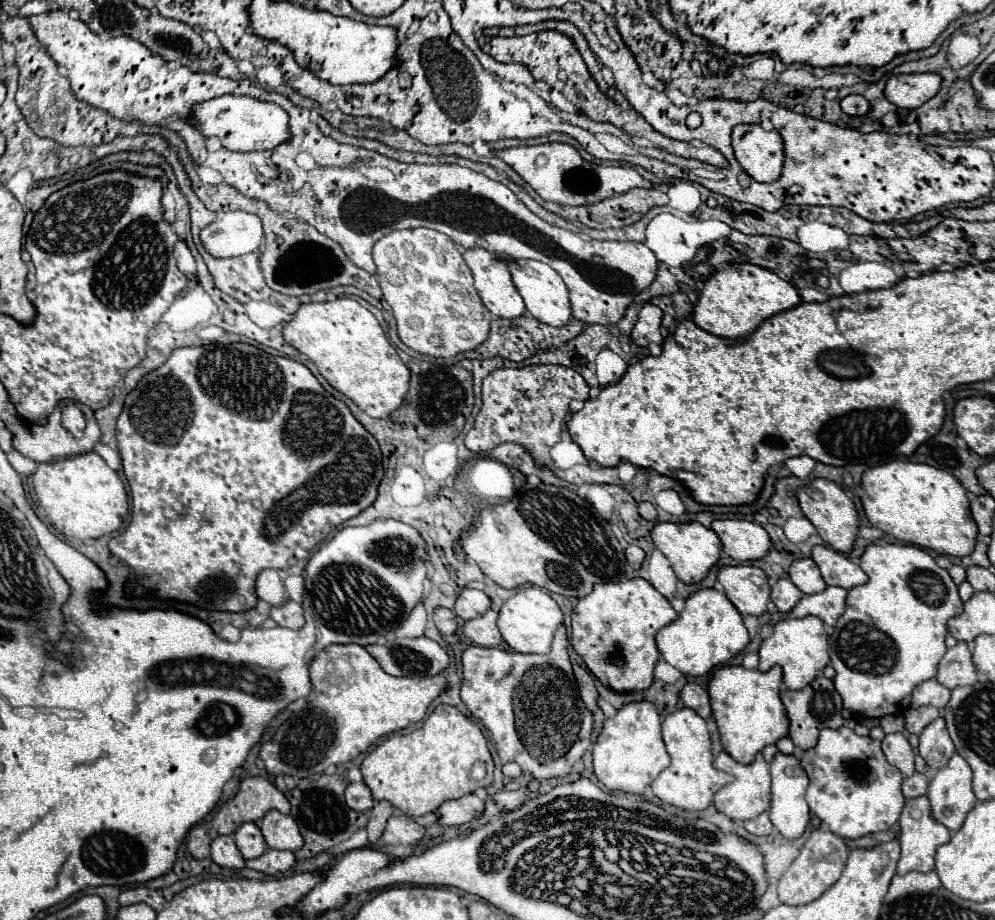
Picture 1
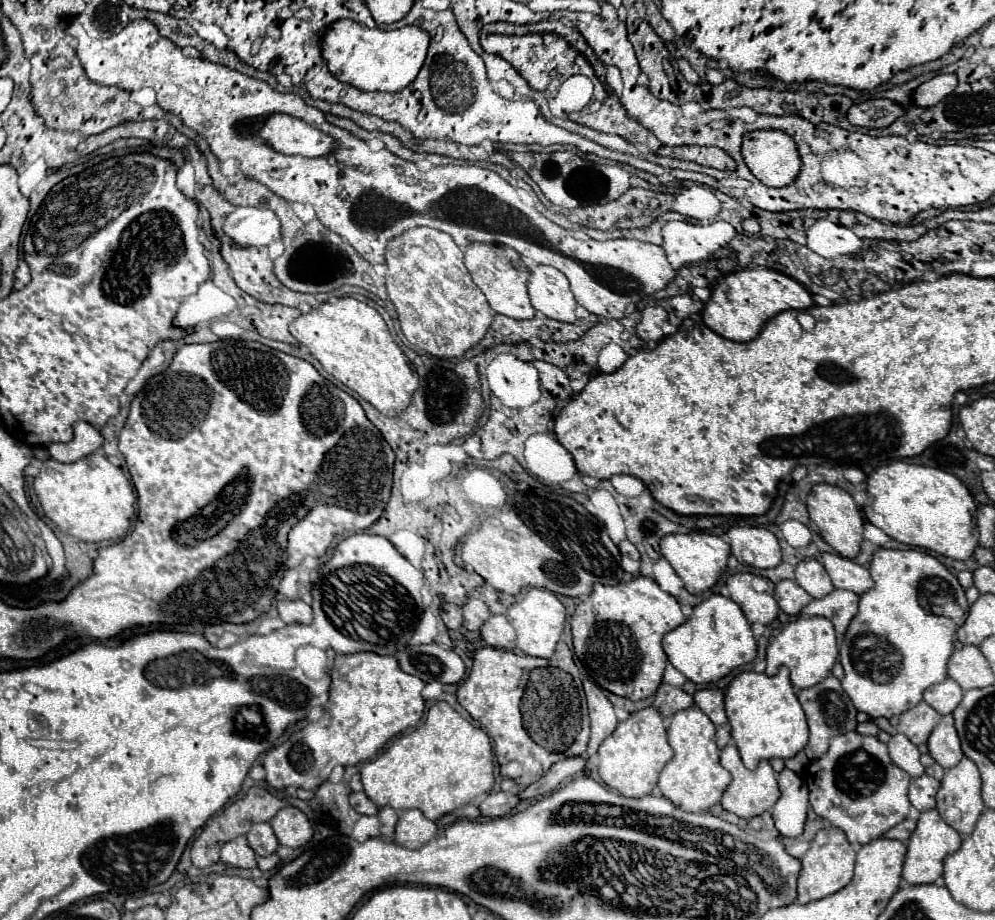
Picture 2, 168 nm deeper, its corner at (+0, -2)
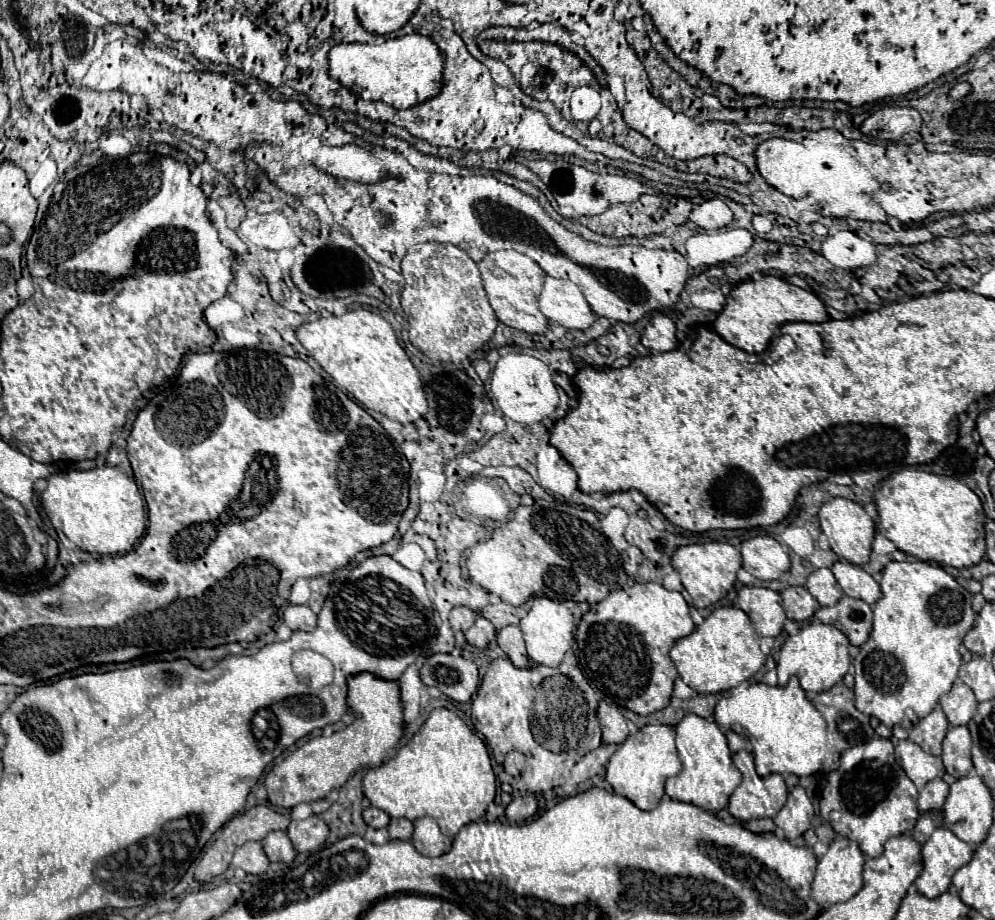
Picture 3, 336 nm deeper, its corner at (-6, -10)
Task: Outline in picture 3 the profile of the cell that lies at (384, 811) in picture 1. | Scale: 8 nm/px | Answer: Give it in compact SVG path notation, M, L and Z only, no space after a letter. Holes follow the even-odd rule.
M392 818L390 826L388 826L388 834L390 838L398 838L398 840L410 840L414 832L414 826L410 820L406 818Z

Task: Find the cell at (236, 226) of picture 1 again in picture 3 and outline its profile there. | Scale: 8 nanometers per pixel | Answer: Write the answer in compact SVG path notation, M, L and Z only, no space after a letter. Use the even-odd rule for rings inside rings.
M276 210L270 214L252 214L240 224L240 234L248 242L270 248L270 250L282 250L282 248L294 248L300 244L300 236L294 230L294 226L288 222L284 212Z

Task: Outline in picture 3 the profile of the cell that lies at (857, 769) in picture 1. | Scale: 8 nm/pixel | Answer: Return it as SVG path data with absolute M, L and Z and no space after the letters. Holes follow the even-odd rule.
M872 738L864 746L854 746L852 750L846 750L840 758L840 768L826 776L826 782L822 786L820 794L820 814L824 820L828 820L836 834L856 840L862 848L862 852L870 858L882 856L886 840L908 834L916 826L916 820L920 816L918 810L918 790L914 784L910 784L910 778L904 774L900 764L896 762L894 746L886 738Z

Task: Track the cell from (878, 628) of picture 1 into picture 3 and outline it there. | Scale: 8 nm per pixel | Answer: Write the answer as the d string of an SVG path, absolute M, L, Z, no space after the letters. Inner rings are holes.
M890 562L890 564L884 568L884 572L882 572L882 582L880 582L880 586L882 586L882 594L884 594L884 596L882 596L882 600L878 600L878 602L874 604L874 630L872 630L870 638L860 646L860 654L854 658L854 668L856 668L856 674L854 674L854 678L856 678L856 686L854 686L856 708L858 708L862 714L866 714L866 716L876 716L876 718L878 718L882 724L886 724L886 726L896 726L896 724L900 724L900 726L904 726L906 730L912 730L912 728L916 726L916 722L920 722L924 716L928 716L928 714L934 710L934 706L938 704L940 696L946 694L946 692L952 688L954 680L958 678L958 670L960 670L960 664L962 664L962 656L960 656L958 648L960 648L962 638L966 636L966 632L974 626L974 622L976 622L976 612L972 610L972 594L970 594L966 588L962 588L946 570L942 570L940 566L928 564L928 562Z

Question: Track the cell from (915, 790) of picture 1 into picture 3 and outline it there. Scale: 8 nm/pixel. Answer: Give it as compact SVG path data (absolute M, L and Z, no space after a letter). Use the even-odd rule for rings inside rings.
M934 778L930 780L922 790L920 790L920 798L918 798L918 806L922 812L928 810L942 810L946 798L948 798L950 786L942 780L942 778Z

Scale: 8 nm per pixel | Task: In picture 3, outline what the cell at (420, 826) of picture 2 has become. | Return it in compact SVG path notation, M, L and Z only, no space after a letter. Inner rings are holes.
M426 816L426 818L418 818L414 822L412 844L416 846L416 850L420 850L420 854L434 858L434 856L442 856L450 850L452 838L440 832L434 818Z

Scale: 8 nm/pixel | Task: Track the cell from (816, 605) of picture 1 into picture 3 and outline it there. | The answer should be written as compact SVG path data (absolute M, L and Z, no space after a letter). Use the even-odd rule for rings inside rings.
M844 596L838 604L830 608L820 608L816 618L824 624L832 624L842 630L852 646L862 646L872 632L872 606L864 600L854 600Z

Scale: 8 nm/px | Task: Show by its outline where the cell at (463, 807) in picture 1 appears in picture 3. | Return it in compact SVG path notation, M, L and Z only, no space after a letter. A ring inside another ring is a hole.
M518 794L512 798L512 802L506 808L506 818L510 822L522 824L530 820L538 812L538 800L534 794Z

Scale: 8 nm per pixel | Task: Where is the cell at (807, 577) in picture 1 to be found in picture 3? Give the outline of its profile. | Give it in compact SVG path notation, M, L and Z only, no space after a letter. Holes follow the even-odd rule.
M818 568L816 572L812 572L806 588L820 602L820 606L834 606L844 596L830 568Z

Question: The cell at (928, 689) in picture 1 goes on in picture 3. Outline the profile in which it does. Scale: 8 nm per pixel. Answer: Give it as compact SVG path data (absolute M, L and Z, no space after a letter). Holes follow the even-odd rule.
M956 680L952 690L940 698L940 704L950 726L968 724L978 706L978 702L974 702L974 692L960 680Z

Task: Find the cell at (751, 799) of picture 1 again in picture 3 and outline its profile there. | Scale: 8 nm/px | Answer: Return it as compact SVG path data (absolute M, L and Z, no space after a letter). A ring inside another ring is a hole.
M750 750L736 752L732 760L742 772L742 784L730 796L730 814L740 822L748 822L752 818L774 818L788 798L784 778L758 776L754 768L754 754Z

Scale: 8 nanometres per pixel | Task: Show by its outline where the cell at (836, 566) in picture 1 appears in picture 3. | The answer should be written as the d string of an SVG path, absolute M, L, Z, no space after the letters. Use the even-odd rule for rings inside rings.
M836 562L832 566L832 572L846 596L860 598L870 606L874 606L882 598L880 584L864 568L854 566L850 562Z

